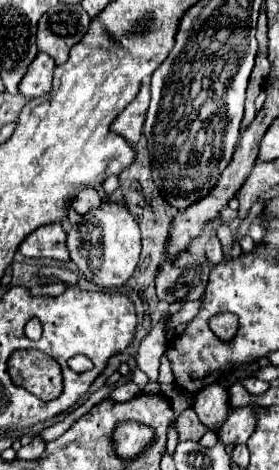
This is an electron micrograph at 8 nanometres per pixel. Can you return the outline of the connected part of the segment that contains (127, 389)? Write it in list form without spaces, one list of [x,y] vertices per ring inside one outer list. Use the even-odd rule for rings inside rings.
[[[130,380],[130,382],[122,384],[122,386],[118,386],[118,388],[110,394],[110,398],[112,398],[112,400],[116,400],[116,402],[126,402],[126,400],[136,398],[138,394],[140,394],[140,388]]]

